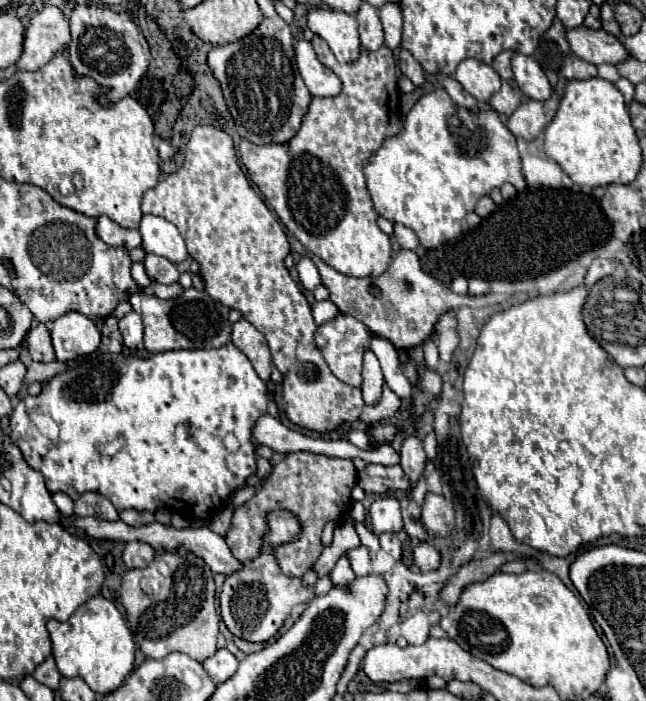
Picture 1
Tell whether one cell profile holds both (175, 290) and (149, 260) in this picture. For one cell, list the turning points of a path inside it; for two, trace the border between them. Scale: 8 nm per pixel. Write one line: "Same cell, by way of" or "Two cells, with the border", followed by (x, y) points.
Two cells, with the border (153, 282), (161, 283), (164, 285), (172, 285), (172, 283), (178, 282)

